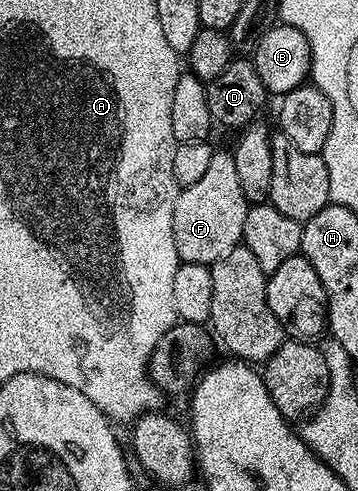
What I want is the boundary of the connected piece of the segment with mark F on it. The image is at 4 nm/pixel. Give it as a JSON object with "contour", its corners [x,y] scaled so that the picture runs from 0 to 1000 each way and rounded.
{"contour":[[[598,308],[589,332],[556,360],[556,371],[520,375],[503,389],[483,411],[483,475],[497,532],[592,542],[603,530],[673,497],[679,452],[698,420],[668,379],[668,352],[648,308]]]}

